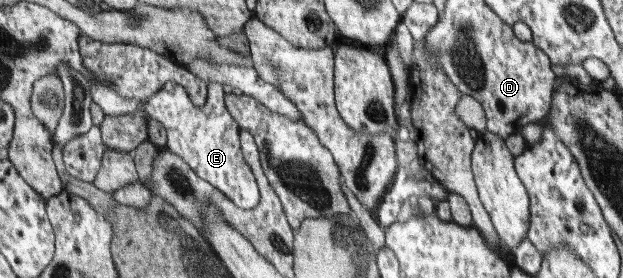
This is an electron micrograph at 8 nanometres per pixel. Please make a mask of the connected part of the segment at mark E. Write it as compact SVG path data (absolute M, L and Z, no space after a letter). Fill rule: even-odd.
M175 81L166 82L147 103L141 103L139 99L125 99L112 88L101 85L93 85L91 92L93 103L101 106L105 115L124 115L142 110L149 119L162 122L168 136L164 148L178 154L202 179L217 187L239 208L252 209L260 201L260 189L240 146L241 128L225 106L222 84L208 82L206 87L207 102L203 106L195 106L186 88Z

